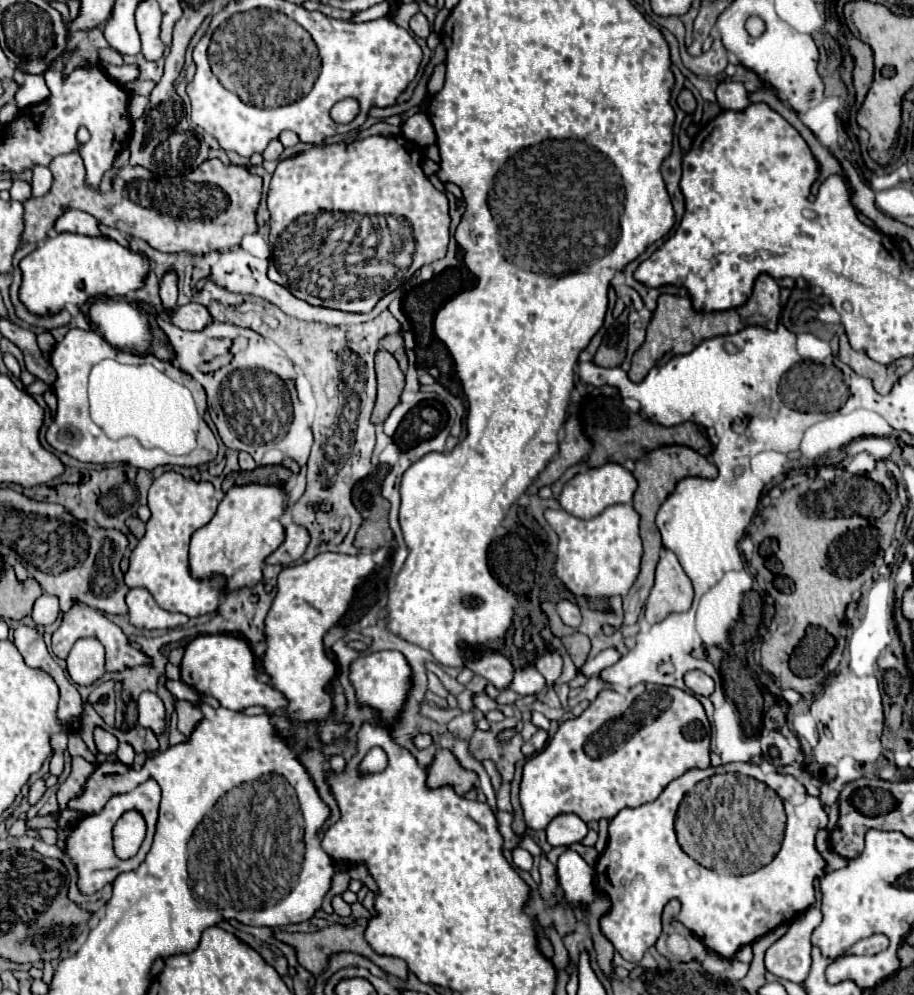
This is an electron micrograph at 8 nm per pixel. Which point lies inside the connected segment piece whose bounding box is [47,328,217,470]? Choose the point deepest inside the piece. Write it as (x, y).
(73, 432)

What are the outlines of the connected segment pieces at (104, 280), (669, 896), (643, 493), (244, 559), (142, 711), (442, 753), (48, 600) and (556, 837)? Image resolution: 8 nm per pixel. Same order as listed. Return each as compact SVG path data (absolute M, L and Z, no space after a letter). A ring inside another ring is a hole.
M71 232L47 238L29 256L25 256L19 266L23 270L19 296L35 314L59 312L65 304L81 306L85 300L95 296L127 296L129 292L143 288L149 272L149 262L141 252L125 248L107 236L81 236Z
M721 764L717 768L687 770L681 778L673 780L655 802L639 808L623 808L609 822L609 842L595 866L597 888L605 892L613 904L613 910L601 920L601 930L625 960L639 962L661 934L661 912L665 904L677 898L683 914L689 910L689 930L717 954L731 956L741 946L791 922L815 904L815 880L823 876L827 866L815 848L815 834L825 826L827 814L821 800L809 796L789 774L765 774L755 764ZM717 772L739 772L765 782L777 792L785 806L787 826L777 856L747 876L717 874L697 864L677 842L673 824L677 806L687 790Z
M661 446L651 450L649 454L645 454L641 460L635 462L635 470L633 476L637 480L637 492L633 496L633 506L641 516L641 540L643 540L643 560L641 560L641 572L639 578L635 580L635 584L631 586L629 594L623 598L623 608L625 608L625 620L623 624L635 624L639 610L645 602L645 598L649 596L649 590L653 586L653 576L655 576L655 566L661 554L661 536L659 530L655 526L655 514L661 506L661 502L673 492L675 484L685 478L685 476L701 476L701 478L715 478L717 476L717 466L713 462L709 462L703 454L695 452L689 446Z
M247 484L247 486L233 486L225 498L221 500L215 516L209 524L199 528L191 538L191 550L189 550L189 570L195 580L211 580L213 576L225 578L225 592L253 588L261 582L263 574L263 562L265 558L283 542L283 526L279 522L279 516L285 510L285 496L283 490L277 486L259 486L259 484Z
M140 698L137 701L137 723L153 730L153 734L165 734L165 706L161 698Z
M437 750L433 764L429 766L429 772L427 772L427 788L435 790L449 784L459 796L471 790L475 780L477 776L473 772L463 770L449 750Z
M43 592L31 610L31 618L37 626L47 626L51 622L55 622L59 616L59 600L55 596L49 596L47 592Z
M561 814L549 822L549 826L545 828L545 834L547 834L547 842L552 847L571 846L585 838L587 824L579 816Z

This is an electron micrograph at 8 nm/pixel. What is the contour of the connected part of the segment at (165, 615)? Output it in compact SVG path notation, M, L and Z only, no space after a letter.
M133 588L127 598L127 616L129 622L137 628L147 628L147 630L161 630L161 628L177 628L187 622L185 614L171 614L163 610L151 596L147 588Z

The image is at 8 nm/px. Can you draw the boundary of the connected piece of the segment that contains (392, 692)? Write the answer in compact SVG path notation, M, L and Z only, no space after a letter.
M399 651L373 652L369 656L357 658L351 664L351 682L357 690L357 698L361 704L369 704L381 712L381 718L385 722L391 722L397 718L409 690L409 666Z

